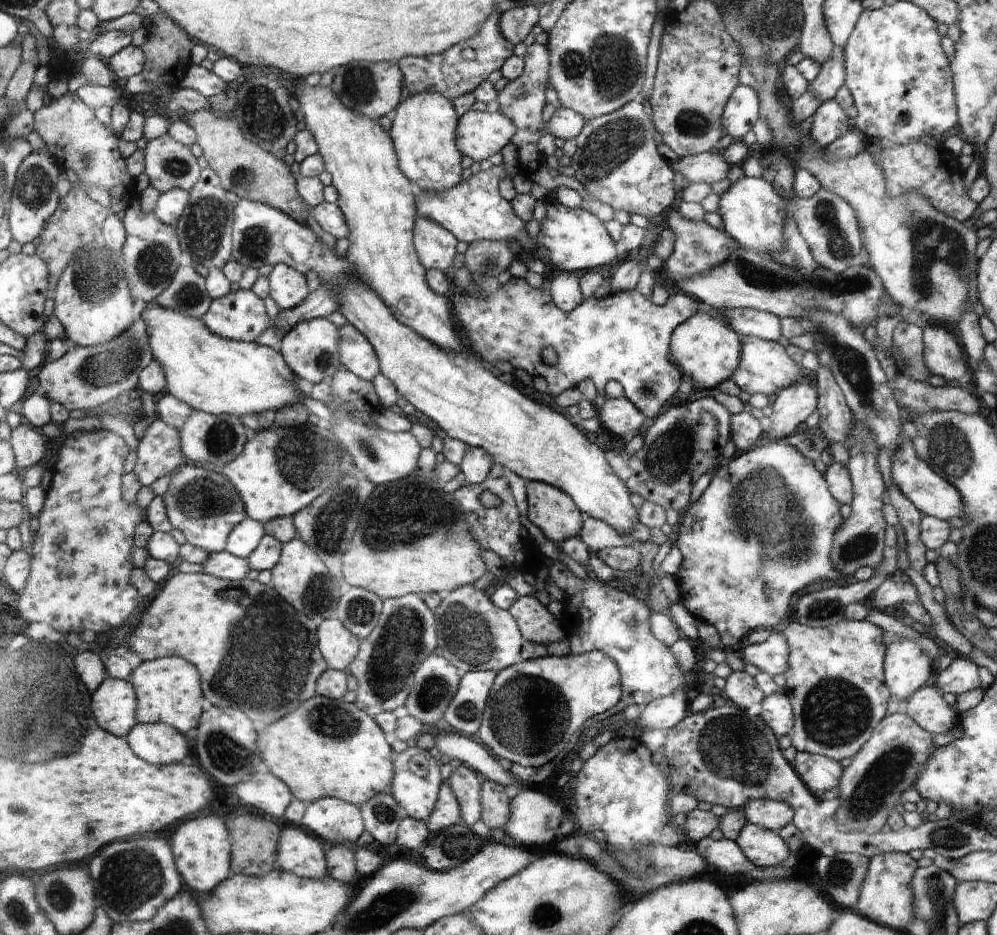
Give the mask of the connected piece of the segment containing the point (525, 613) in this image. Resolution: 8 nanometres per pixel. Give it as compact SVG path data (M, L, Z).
M533 594L530 596L520 596L512 604L508 612L515 617L519 628L523 632L524 640L528 640L528 642L546 645L558 642L559 640L562 641L568 636L568 631L563 627L561 621L554 619L554 616L534 598Z

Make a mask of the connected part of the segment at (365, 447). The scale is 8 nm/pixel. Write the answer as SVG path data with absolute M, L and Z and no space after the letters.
M347 369L340 370L330 382L334 399L333 404L328 406L333 412L333 422L328 428L332 428L332 432L344 440L344 448L352 452L358 474L374 486L413 475L418 467L421 447L409 431L396 433L380 429L376 420L370 417L370 406L366 402L378 400L373 382L363 380Z

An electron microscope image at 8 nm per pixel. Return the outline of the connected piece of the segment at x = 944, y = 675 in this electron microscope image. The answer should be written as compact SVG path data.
M957 656L945 670L938 671L935 683L955 695L970 692L981 687L979 669L970 658Z

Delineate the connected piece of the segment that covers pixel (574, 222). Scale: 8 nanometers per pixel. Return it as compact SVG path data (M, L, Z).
M554 196L546 199L546 209L548 213L542 220L542 229L536 240L538 244L546 247L550 252L550 259L559 270L565 273L584 272L584 270L594 270L600 266L610 266L610 262L618 256L616 254L616 244L608 236L604 224L590 214L581 206L572 209L560 205Z

